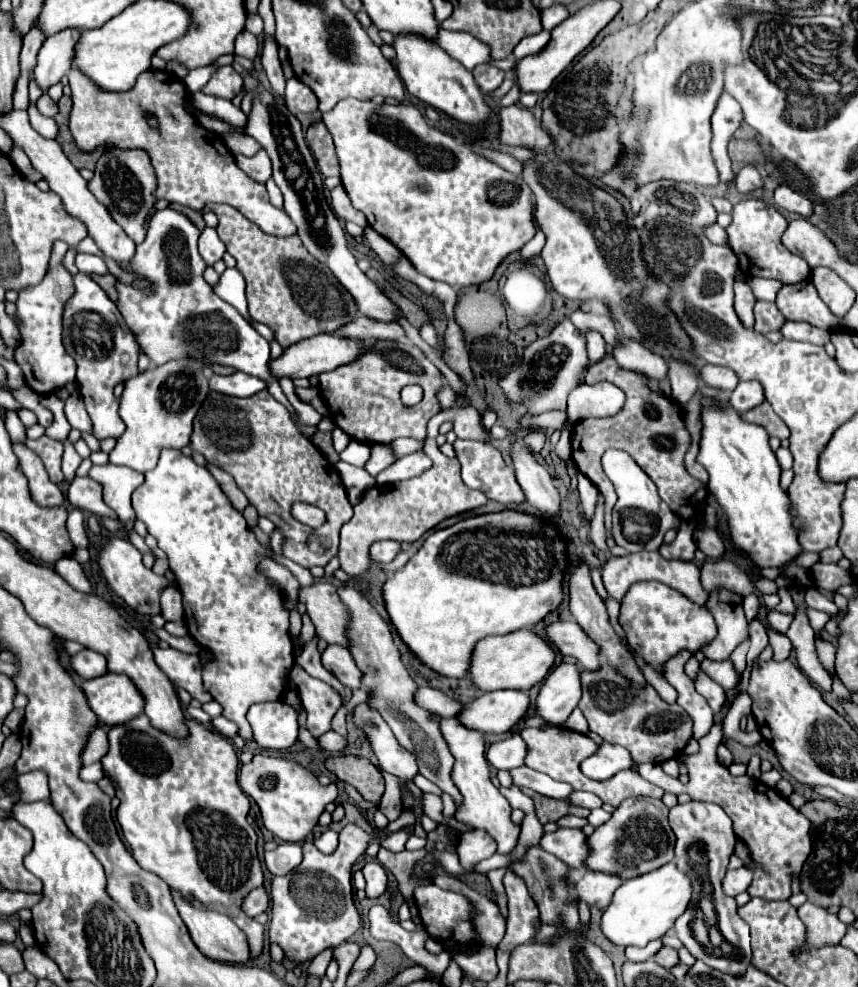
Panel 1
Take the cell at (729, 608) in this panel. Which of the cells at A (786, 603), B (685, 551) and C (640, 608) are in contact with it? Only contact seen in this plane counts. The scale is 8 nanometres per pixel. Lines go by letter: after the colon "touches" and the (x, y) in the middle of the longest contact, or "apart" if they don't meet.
A: apart
B: apart
C: touches (715, 625)

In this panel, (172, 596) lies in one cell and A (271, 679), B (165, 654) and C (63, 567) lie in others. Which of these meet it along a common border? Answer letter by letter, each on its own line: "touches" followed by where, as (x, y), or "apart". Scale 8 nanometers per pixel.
A: touches (182, 601)
B: apart
C: apart

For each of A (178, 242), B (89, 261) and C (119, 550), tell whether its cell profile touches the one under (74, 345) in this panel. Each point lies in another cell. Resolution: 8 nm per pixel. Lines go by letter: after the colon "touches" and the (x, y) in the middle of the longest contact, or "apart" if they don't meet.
A: touches (128, 328)
B: touches (84, 273)
C: apart

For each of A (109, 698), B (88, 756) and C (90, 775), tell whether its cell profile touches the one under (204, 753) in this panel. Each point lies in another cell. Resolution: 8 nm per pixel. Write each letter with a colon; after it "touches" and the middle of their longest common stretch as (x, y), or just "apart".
A: touches (125, 720)
B: touches (108, 746)
C: touches (101, 768)

